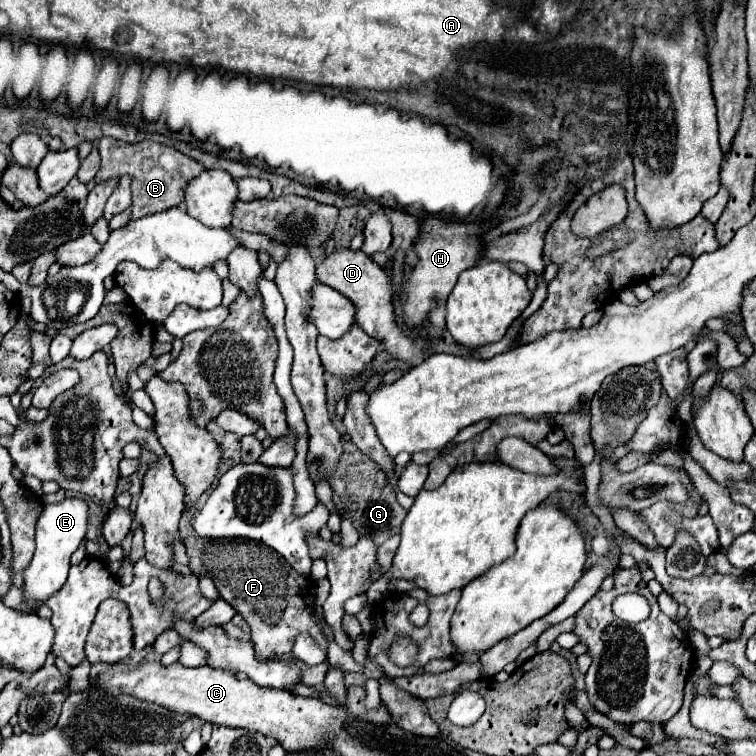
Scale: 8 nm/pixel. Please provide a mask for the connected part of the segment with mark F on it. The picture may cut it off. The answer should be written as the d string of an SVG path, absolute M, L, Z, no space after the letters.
M186 538L186 552L188 552L188 568L200 576L208 574L220 596L244 616L244 620L250 626L250 634L254 628L254 650L258 660L272 660L274 656L282 658L290 654L290 648L294 648L298 634L310 634L318 648L328 650L328 640L316 620L316 580L312 576L304 576L296 572L278 552L272 552L272 548L264 544L256 544L254 540L236 540L236 538Z

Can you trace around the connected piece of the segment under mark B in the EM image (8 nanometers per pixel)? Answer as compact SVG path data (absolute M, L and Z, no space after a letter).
M100 138L96 142L96 148L102 156L102 166L94 178L96 184L110 180L110 178L122 178L132 176L132 206L130 206L130 220L144 218L156 212L164 212L172 206L180 206L184 200L184 188L188 186L188 180L194 180L204 166L182 152L178 152L172 146L158 144L152 140L144 140L138 144L126 144L116 138Z

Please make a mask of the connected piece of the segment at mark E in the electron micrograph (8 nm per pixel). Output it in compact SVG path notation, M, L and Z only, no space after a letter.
M64 498L60 502L46 502L36 524L36 552L30 566L24 572L24 594L30 604L24 604L20 612L28 612L32 602L44 604L48 596L58 592L68 576L70 556L76 552L88 530L88 502L84 498Z

